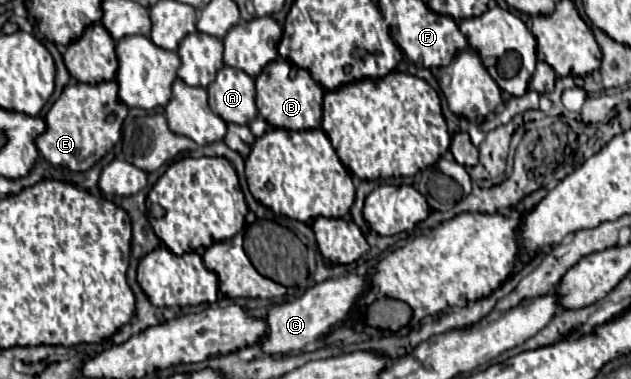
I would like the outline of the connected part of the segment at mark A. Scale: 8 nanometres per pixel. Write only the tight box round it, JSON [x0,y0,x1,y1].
[208,66,258,124]

